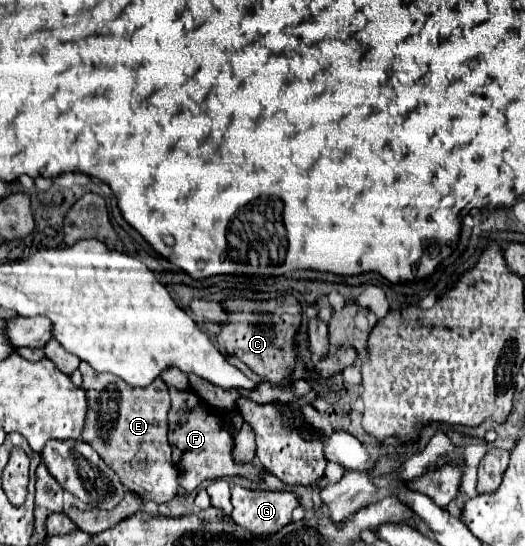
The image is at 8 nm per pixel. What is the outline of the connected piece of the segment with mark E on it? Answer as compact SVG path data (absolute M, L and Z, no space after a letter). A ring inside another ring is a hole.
M81 363L83 389L87 393L87 417L81 433L81 441L89 443L99 457L119 475L125 491L131 491L143 499L143 503L167 503L179 495L177 471L171 463L171 449L167 443L167 413L169 391L163 379L153 385L133 389L119 377L109 373L97 373L89 365ZM113 385L113 387L107 387Z

